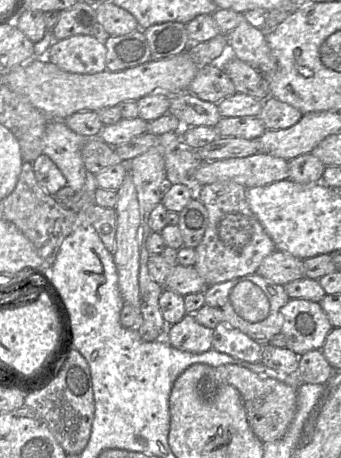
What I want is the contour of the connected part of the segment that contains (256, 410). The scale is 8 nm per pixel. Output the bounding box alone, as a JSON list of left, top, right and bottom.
[200,364,297,442]

